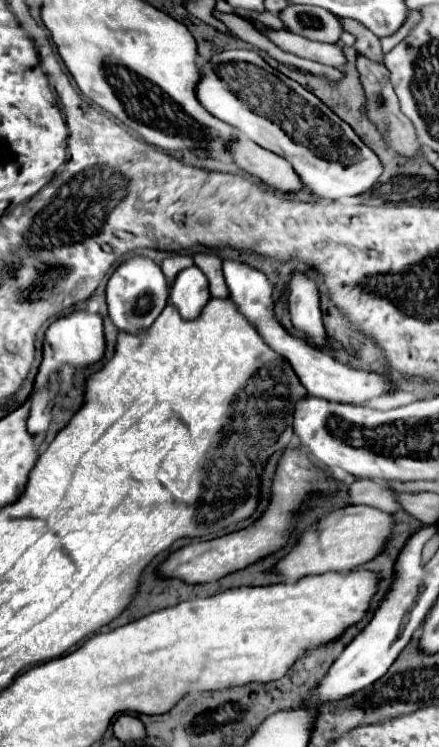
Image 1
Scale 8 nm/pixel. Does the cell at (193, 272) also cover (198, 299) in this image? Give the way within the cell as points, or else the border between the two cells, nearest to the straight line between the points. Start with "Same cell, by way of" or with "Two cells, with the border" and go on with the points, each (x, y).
Same cell, by way of (195, 296)

